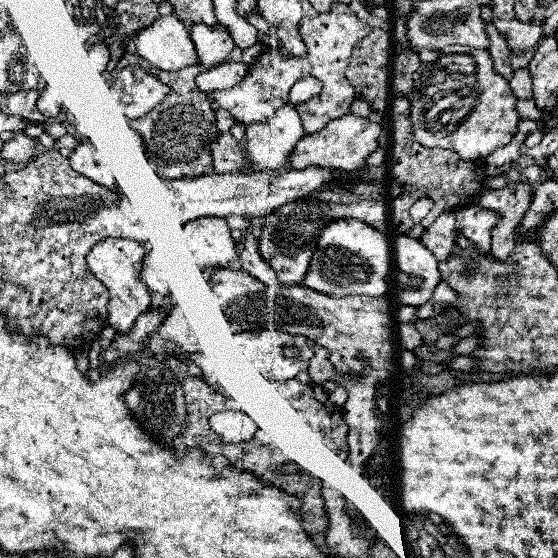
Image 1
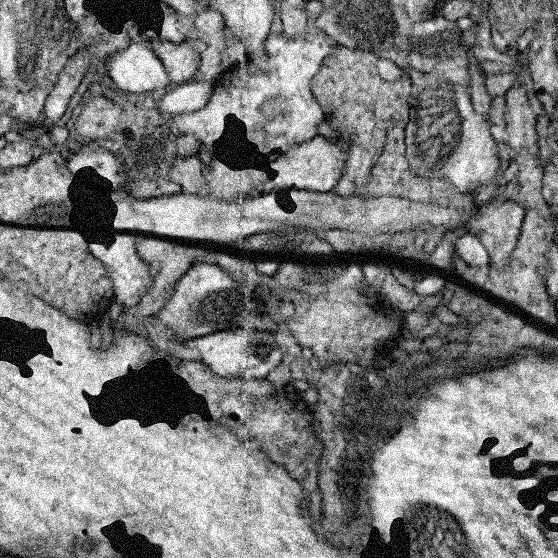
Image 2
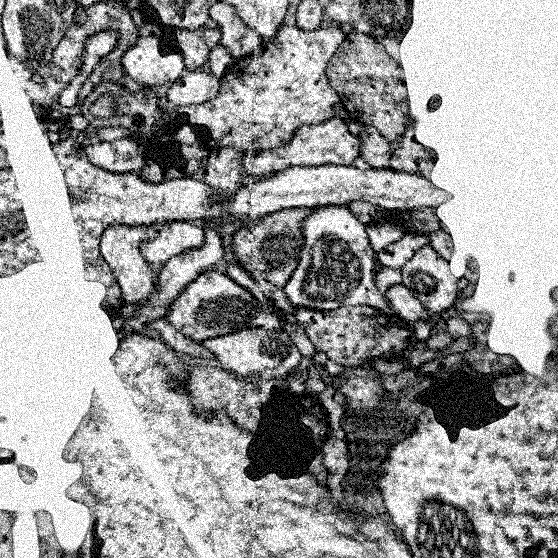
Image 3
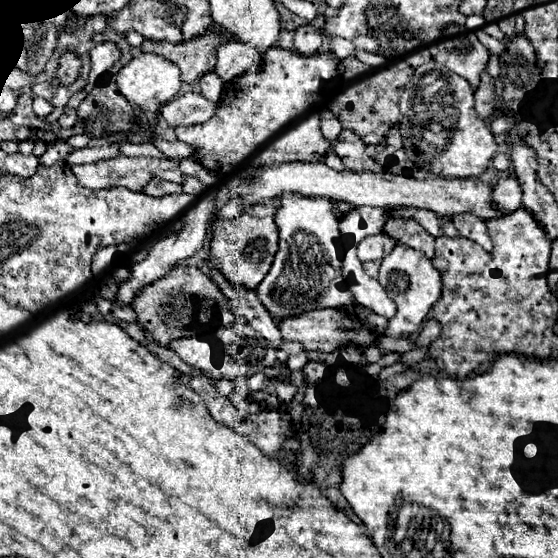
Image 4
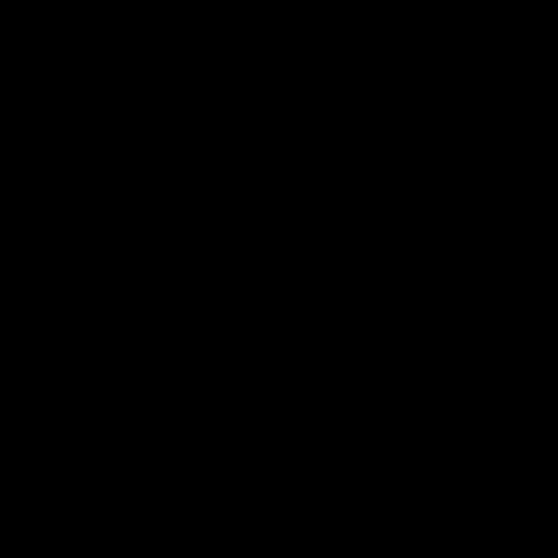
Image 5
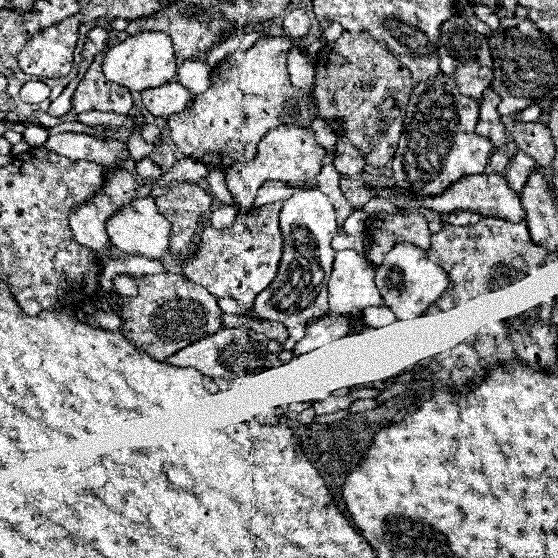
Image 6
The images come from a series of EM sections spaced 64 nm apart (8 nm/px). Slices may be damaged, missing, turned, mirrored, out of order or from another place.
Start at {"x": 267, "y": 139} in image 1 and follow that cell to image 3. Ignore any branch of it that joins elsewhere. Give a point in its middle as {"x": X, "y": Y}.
{"x": 224, "y": 168}

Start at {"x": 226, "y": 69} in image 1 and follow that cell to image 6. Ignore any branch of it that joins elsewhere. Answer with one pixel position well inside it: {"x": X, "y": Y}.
{"x": 161, "y": 102}

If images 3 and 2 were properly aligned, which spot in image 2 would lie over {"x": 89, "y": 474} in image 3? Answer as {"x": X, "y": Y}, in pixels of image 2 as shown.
{"x": 100, "y": 462}

